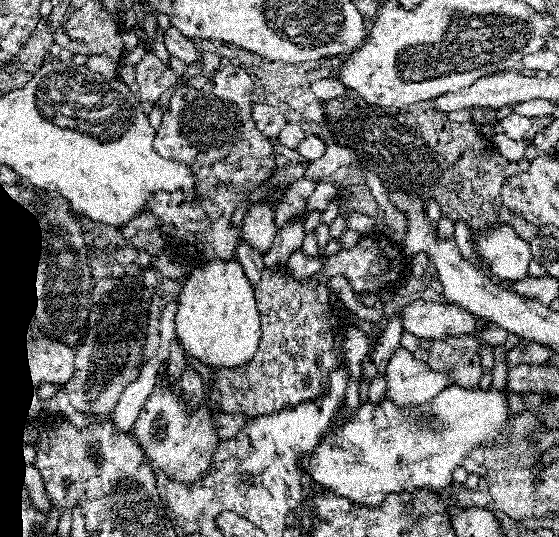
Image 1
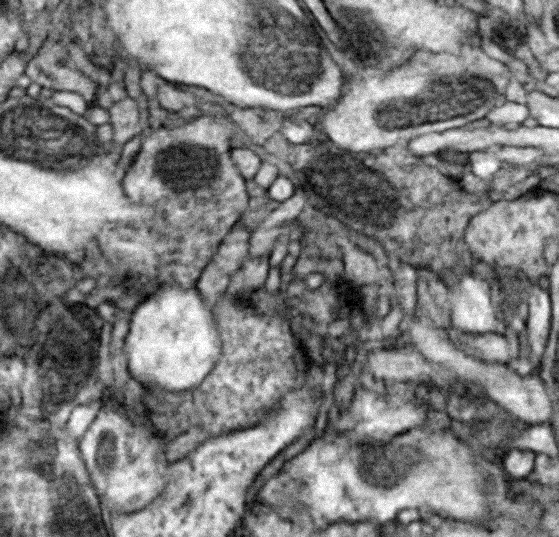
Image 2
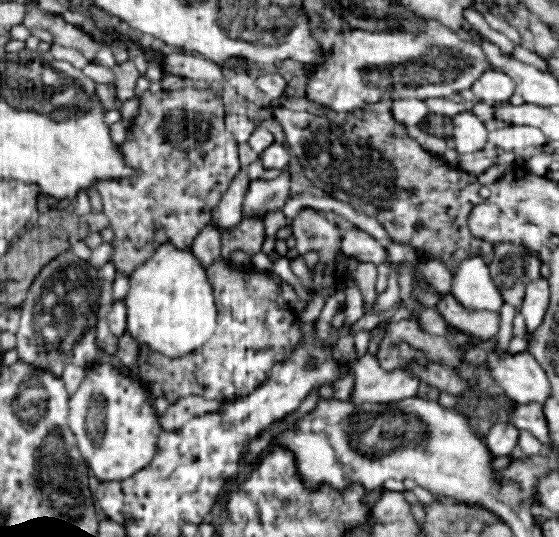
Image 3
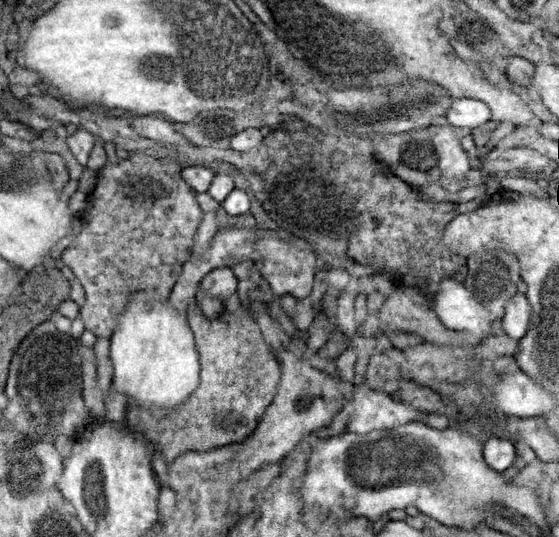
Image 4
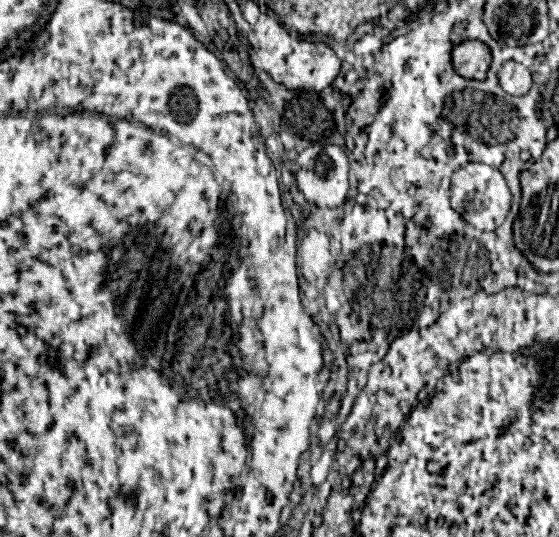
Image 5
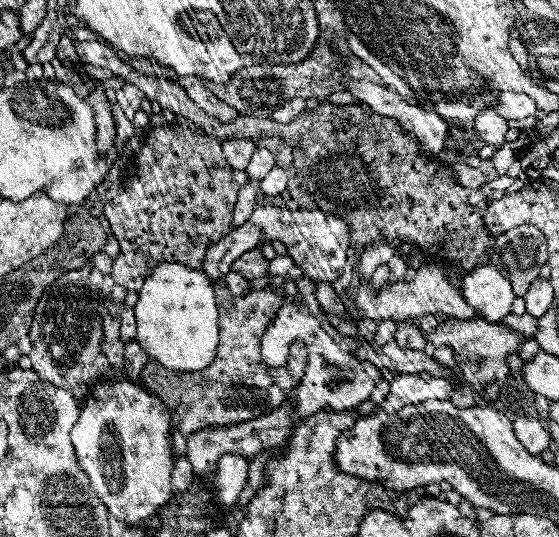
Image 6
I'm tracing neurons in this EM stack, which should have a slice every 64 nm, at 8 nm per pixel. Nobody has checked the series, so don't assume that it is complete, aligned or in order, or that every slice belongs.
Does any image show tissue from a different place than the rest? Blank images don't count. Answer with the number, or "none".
5

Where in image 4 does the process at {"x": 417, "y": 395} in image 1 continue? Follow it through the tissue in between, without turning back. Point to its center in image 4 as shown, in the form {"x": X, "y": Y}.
{"x": 372, "y": 411}

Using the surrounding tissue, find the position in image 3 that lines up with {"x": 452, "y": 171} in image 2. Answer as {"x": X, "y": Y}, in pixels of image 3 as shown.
{"x": 433, "y": 146}

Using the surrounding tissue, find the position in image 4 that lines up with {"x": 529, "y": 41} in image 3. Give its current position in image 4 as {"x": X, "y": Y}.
{"x": 500, "y": 64}

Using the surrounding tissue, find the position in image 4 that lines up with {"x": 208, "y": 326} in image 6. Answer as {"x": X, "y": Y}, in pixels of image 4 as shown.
{"x": 186, "y": 352}

